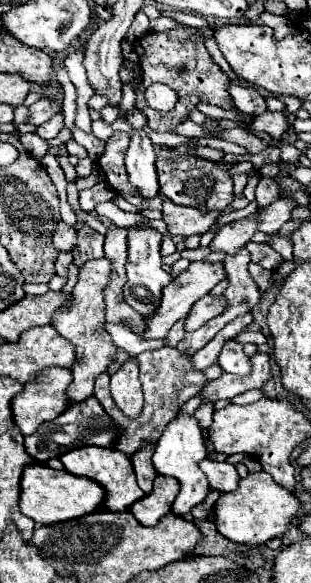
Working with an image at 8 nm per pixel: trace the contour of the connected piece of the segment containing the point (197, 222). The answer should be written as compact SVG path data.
M164 200L162 214L164 214L164 222L168 224L168 230L172 234L190 236L190 234L202 234L208 228L212 228L216 218L222 212L220 210L210 210L210 212L192 210L190 206L178 206L174 202Z

